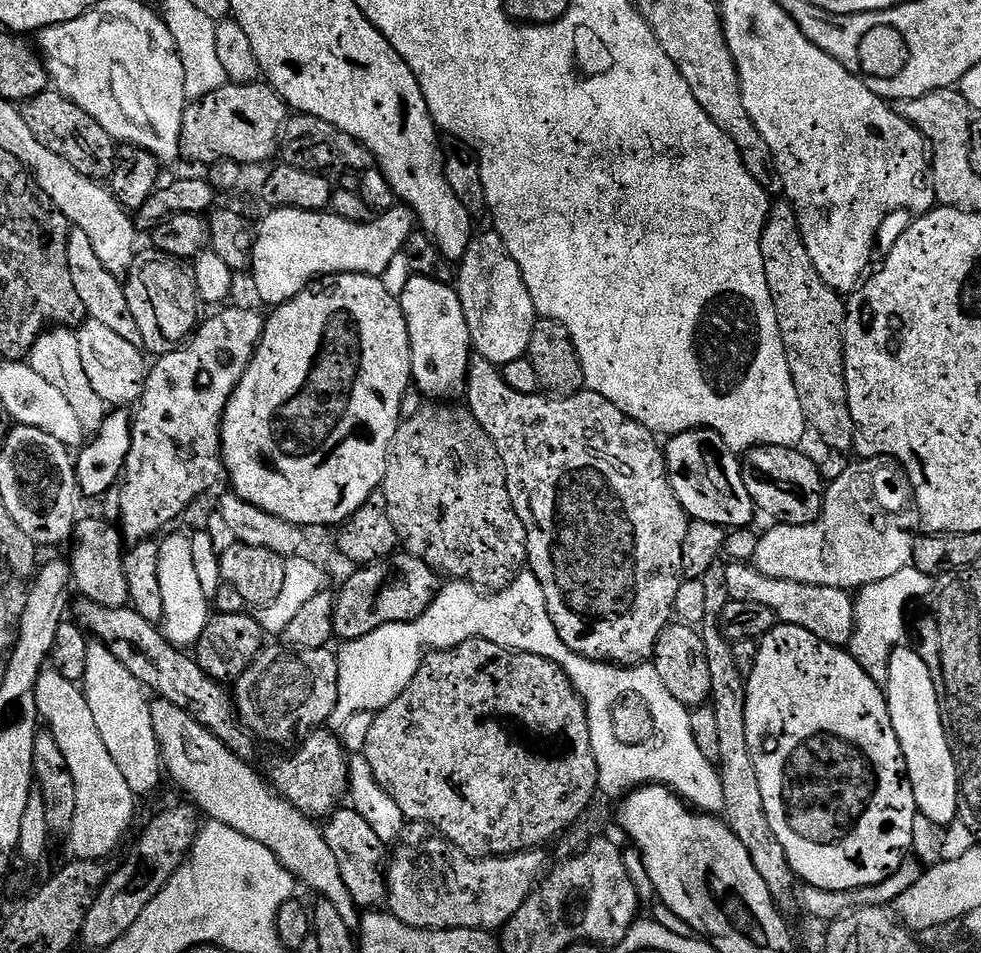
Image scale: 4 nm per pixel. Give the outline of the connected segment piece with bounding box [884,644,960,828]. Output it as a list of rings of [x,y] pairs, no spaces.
[[[901,644],[891,652],[884,689],[891,726],[902,746],[917,811],[930,818],[938,827],[947,827],[959,817],[960,780],[957,778],[952,748],[942,726],[934,680],[917,649]]]

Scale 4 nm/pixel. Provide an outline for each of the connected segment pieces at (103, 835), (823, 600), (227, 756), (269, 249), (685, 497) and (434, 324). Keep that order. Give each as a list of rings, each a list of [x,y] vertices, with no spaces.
[[[45,670],[40,673],[36,682],[36,701],[47,731],[51,732],[58,742],[58,747],[66,758],[66,766],[70,766],[70,778],[74,778],[74,822],[66,834],[66,840],[72,847],[71,855],[77,860],[103,861],[103,856],[110,855],[119,846],[120,839],[131,826],[138,797],[130,790],[126,778],[122,778],[114,758],[110,758],[110,750],[106,750],[106,742],[102,742],[102,734],[98,734],[94,714],[90,714],[90,702],[86,702],[84,689],[79,683],[62,678],[62,674],[54,670]]]
[[[732,562],[726,567],[726,590],[729,600],[766,606],[766,610],[773,612],[779,623],[802,626],[827,644],[847,645],[856,629],[856,605],[853,597],[843,588],[766,578],[751,563]]]
[[[159,698],[151,701],[152,721],[154,722],[154,734],[160,743],[160,758],[163,771],[178,784],[188,797],[191,803],[208,820],[222,822],[222,826],[230,826],[230,830],[238,830],[238,834],[246,834],[246,838],[254,838],[254,842],[262,842],[266,850],[270,850],[278,858],[278,862],[297,881],[300,880],[308,888],[313,888],[317,897],[329,900],[342,914],[342,922],[346,926],[355,929],[358,924],[358,909],[352,901],[350,890],[346,890],[346,882],[342,882],[342,872],[338,870],[338,862],[334,859],[334,854],[330,851],[330,846],[326,846],[326,838],[319,827],[316,828],[309,817],[302,815],[289,800],[285,800],[279,792],[275,791],[267,779],[264,780],[241,758],[223,744],[217,736],[202,722],[198,722],[186,710],[174,706],[169,700]]]
[[[407,206],[379,213],[367,224],[355,224],[331,211],[272,208],[255,229],[250,257],[250,277],[256,292],[268,306],[284,304],[303,292],[313,280],[338,272],[379,274],[404,250],[410,234],[417,231],[415,213]]]
[[[695,428],[671,437],[664,448],[670,486],[692,520],[714,522],[719,528],[746,528],[753,522],[754,505],[746,490],[744,473],[737,453],[731,452],[717,432]]]
[[[414,274],[398,299],[410,334],[412,384],[429,401],[456,402],[467,393],[468,366],[474,353],[460,295],[451,283],[442,281]]]

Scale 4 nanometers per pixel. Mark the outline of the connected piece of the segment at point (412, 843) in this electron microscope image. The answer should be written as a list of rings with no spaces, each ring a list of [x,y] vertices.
[[[423,822],[405,827],[386,864],[386,908],[411,928],[473,928],[495,933],[545,875],[543,851],[512,856],[468,856],[435,828]]]

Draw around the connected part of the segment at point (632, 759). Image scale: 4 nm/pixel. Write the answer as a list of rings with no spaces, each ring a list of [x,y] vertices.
[[[531,570],[521,571],[520,575],[512,581],[509,588],[501,592],[481,594],[471,584],[463,582],[448,582],[437,592],[434,602],[416,620],[408,624],[387,624],[370,634],[357,640],[349,640],[339,649],[336,661],[338,662],[338,702],[334,706],[334,714],[329,718],[327,727],[332,730],[341,730],[352,719],[356,712],[375,714],[381,708],[390,706],[404,693],[406,686],[414,678],[417,667],[426,655],[426,650],[443,650],[457,648],[462,642],[479,638],[489,640],[503,648],[511,648],[513,652],[538,654],[546,658],[555,667],[566,674],[566,678],[574,686],[574,690],[584,702],[584,715],[588,717],[590,726],[590,746],[594,750],[594,758],[598,762],[599,791],[608,796],[620,798],[629,790],[646,784],[663,784],[665,788],[672,789],[681,800],[691,807],[709,814],[723,813],[722,782],[717,765],[702,755],[694,742],[694,734],[690,734],[689,709],[685,708],[666,686],[662,686],[662,678],[658,678],[658,670],[651,663],[635,665],[636,672],[636,700],[640,708],[648,712],[648,716],[611,716],[608,711],[616,702],[632,692],[632,676],[627,667],[619,664],[605,664],[598,660],[587,660],[585,656],[574,654],[562,638],[558,638],[558,630],[554,630],[550,614],[546,610],[546,594],[542,594],[542,586]]]

